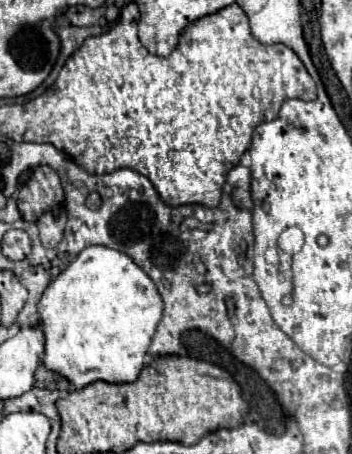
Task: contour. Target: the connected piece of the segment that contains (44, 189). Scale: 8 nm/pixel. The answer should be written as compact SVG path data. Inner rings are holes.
M38 166L36 180L28 180L18 194L18 210L26 222L36 222L46 210L64 202L64 190L58 174L50 166Z

